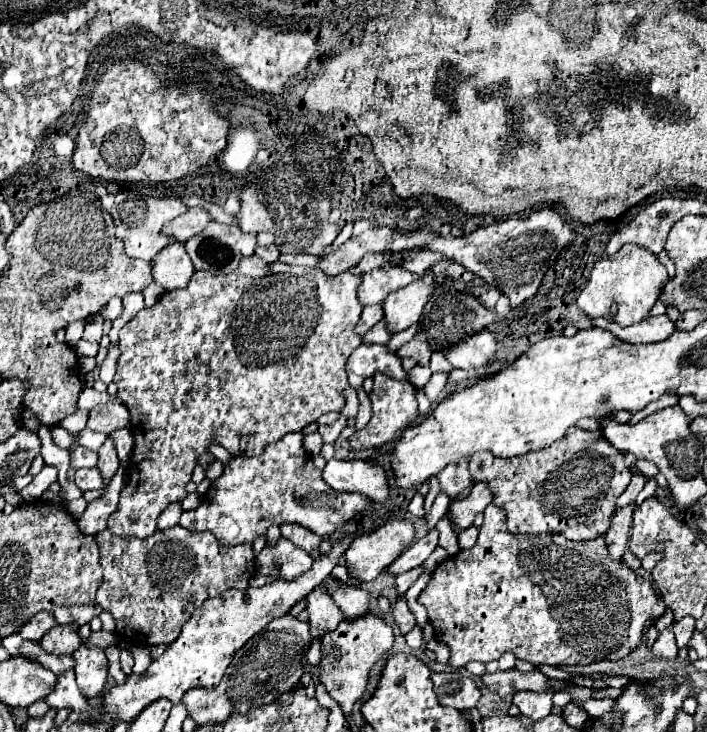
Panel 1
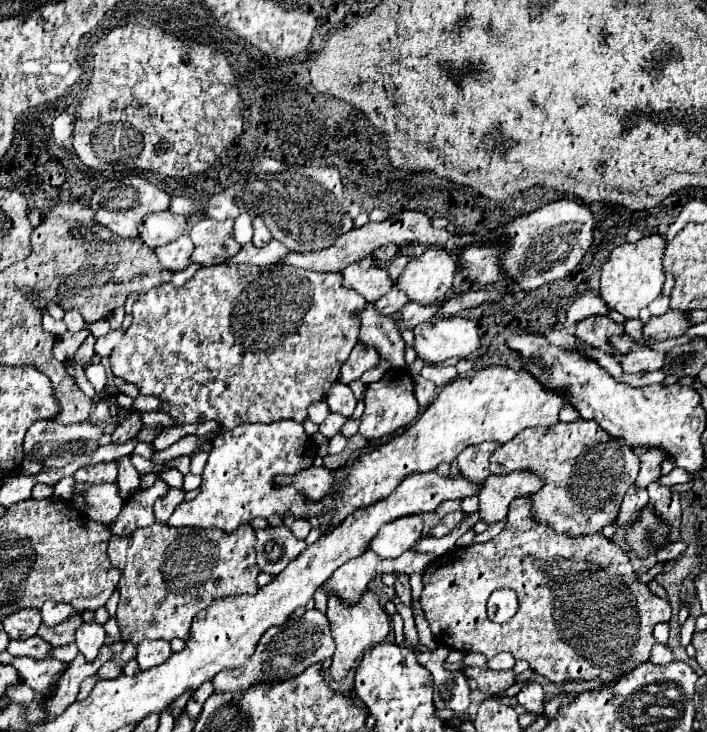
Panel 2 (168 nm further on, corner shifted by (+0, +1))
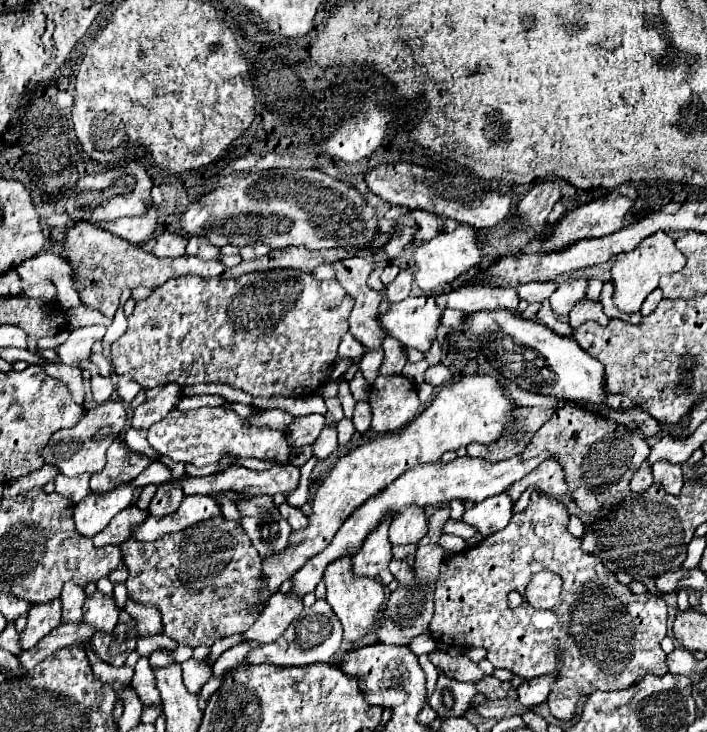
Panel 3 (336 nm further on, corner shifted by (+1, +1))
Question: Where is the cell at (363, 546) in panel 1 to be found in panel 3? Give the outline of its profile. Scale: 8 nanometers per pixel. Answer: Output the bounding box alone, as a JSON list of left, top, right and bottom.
[389,505,427,545]

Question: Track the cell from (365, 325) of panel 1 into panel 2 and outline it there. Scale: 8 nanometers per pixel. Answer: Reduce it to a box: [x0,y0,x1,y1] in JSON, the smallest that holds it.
[374,287,408,315]

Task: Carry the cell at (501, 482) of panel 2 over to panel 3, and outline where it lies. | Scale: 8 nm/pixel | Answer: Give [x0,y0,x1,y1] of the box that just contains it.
[507,459,567,501]

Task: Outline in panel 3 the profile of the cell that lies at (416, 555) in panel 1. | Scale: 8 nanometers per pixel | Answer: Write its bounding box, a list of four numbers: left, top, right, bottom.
[463,491,513,537]

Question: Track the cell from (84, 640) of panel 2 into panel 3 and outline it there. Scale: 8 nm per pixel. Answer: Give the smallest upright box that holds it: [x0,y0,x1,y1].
[83,593,121,629]

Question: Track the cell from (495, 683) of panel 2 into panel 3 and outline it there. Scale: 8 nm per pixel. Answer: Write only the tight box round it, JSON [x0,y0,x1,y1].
[429,651,483,683]

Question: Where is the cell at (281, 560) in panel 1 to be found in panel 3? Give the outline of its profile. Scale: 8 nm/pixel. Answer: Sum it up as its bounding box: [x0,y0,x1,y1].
[237,493,291,557]

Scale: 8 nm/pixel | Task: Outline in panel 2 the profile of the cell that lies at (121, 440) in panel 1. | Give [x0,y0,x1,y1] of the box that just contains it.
[116,455,140,499]

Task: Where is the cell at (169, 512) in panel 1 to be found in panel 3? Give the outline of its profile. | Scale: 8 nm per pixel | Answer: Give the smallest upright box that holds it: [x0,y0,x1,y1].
[149,483,183,517]

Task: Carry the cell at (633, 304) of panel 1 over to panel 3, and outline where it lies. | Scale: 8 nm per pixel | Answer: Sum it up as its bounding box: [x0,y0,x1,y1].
[613,231,685,313]

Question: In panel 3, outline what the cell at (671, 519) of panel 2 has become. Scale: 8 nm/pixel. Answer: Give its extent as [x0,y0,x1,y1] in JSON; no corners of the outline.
[653,459,683,495]

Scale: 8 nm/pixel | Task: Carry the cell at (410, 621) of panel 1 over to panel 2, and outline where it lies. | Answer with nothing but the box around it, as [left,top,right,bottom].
[394,575,412,607]

